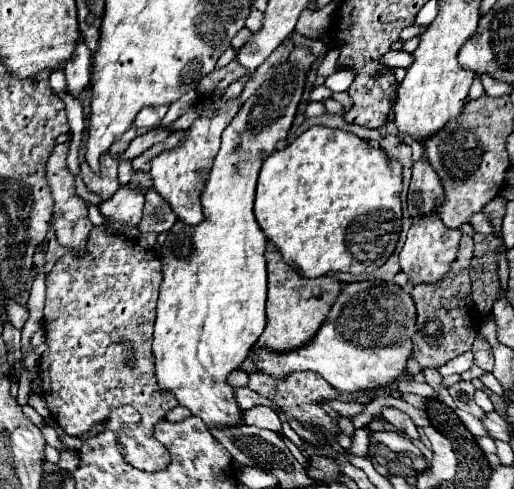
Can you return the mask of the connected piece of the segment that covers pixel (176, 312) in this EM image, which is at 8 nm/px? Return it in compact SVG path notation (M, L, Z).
M295 49L289 63L275 69L271 79L241 105L239 113L227 125L221 137L221 149L213 161L213 169L207 175L205 189L201 193L203 223L185 225L175 223L167 233L163 251L159 255L163 263L163 285L157 303L157 321L153 335L155 377L157 385L165 393L173 393L181 407L187 407L191 415L201 417L209 427L231 427L241 421L241 407L235 401L235 389L227 383L231 371L241 369L243 361L251 353L259 335L265 329L265 299L267 299L267 267L265 247L267 239L253 215L255 185L263 161L275 151L279 141L287 139L289 127L297 113L297 105L305 85L305 73L315 57L307 49Z

